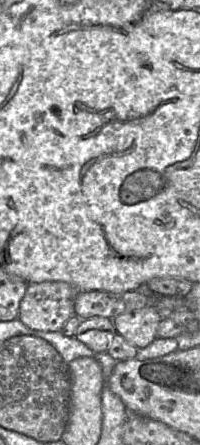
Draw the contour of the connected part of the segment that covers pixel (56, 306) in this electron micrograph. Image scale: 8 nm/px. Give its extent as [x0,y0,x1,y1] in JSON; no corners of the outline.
[18,281,79,331]

